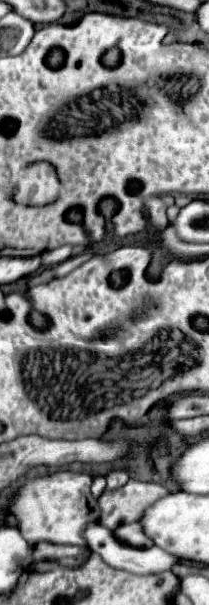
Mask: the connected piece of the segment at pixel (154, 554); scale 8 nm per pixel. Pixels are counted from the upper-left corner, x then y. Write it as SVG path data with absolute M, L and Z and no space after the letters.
M90 523L84 533L88 547L98 553L108 565L116 569L124 569L136 575L148 575L148 573L160 573L172 569L178 559L170 553L166 553L160 547L150 549L138 549L132 545L126 545L114 537L114 533L100 523Z

